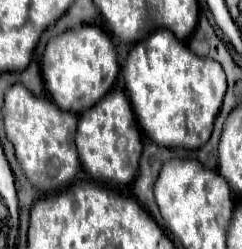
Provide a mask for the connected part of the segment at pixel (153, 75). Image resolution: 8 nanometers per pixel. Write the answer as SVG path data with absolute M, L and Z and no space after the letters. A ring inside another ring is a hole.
M156 30L136 42L122 68L128 98L140 128L158 146L202 148L226 94L226 74L220 62L196 56L170 30Z

